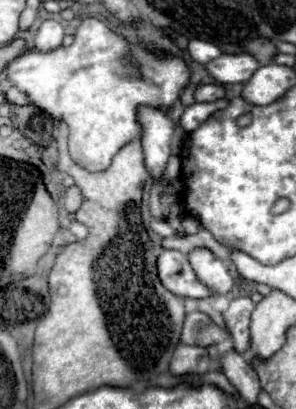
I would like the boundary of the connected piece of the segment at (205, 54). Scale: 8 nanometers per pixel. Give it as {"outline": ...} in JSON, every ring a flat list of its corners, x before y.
{"outline":[[190,40,188,52,190,52,190,58,200,64,206,64,212,58,218,58,222,54,218,46,212,46,212,42,204,42,204,40]]}

